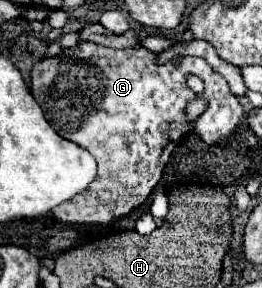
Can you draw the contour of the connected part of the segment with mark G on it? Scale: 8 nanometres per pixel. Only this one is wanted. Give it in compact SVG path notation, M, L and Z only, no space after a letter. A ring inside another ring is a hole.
M80 42L74 48L62 50L54 58L44 58L34 64L32 78L30 78L30 92L44 110L46 120L54 126L54 130L64 136L66 140L82 146L88 150L98 162L98 176L86 188L86 192L74 196L74 200L54 208L52 218L62 224L108 224L126 216L136 206L144 204L152 194L154 186L160 182L166 162L174 146L180 142L184 134L198 134L206 144L216 144L220 138L230 136L236 130L238 122L244 118L244 108L240 106L238 98L230 92L228 82L214 72L204 58L194 56L178 56L180 64L156 64L154 54L146 48L124 48L114 50L92 42ZM186 76L198 76L204 82L202 94L196 94L188 88ZM192 98L206 98L208 110L194 122L186 122L186 104ZM66 208L90 208L90 212L66 212Z

